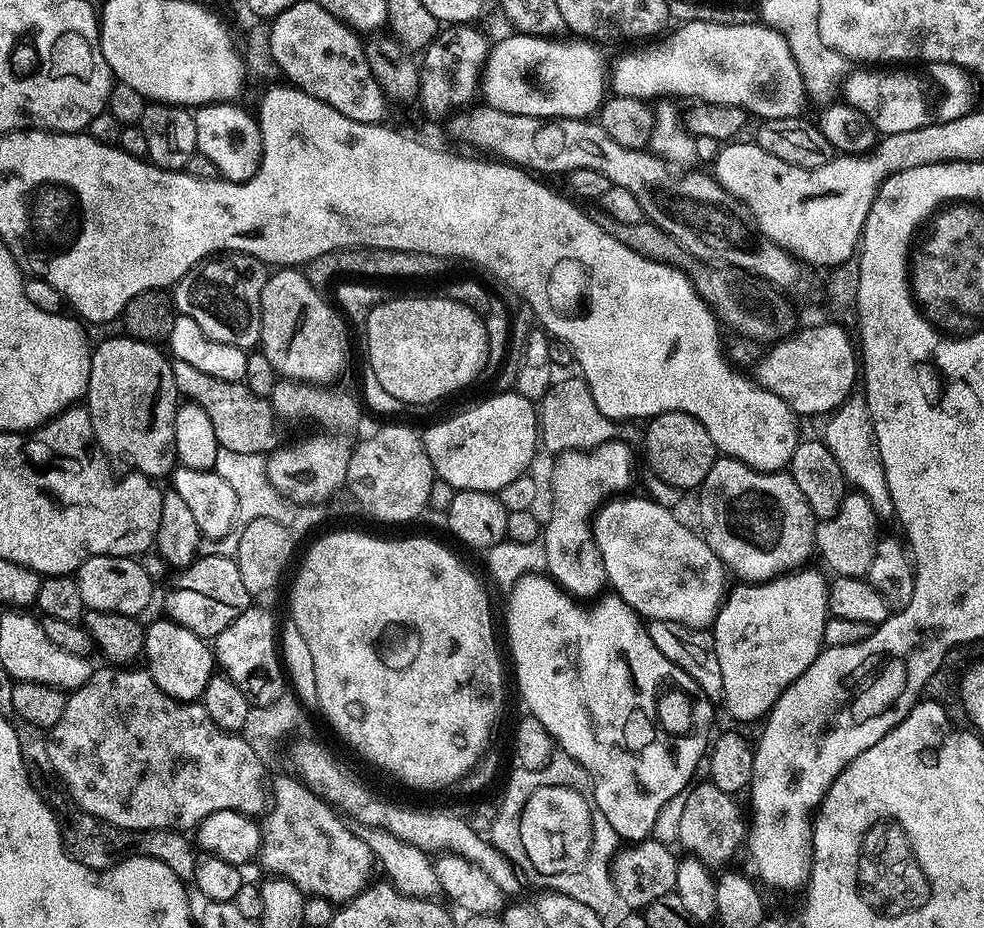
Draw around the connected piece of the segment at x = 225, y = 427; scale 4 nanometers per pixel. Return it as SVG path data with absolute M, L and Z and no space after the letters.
M173 359L172 369L177 393L191 403L202 406L202 410L210 414L214 438L218 438L221 448L234 450L234 454L268 454L277 447L278 417L265 397L254 394L241 381L202 374L202 370L198 370L198 366L190 366L190 362Z

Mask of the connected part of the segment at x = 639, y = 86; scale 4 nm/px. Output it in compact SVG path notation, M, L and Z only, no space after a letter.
M689 20L682 24L672 34L667 33L660 38L664 40L657 39L654 42L657 43L648 48L626 54L615 64L613 72L612 69L610 72L610 86L615 95L643 100L682 96L685 100L738 106L763 121L796 117L803 113L802 102L805 103L807 92L784 35L760 22L756 25L734 26Z

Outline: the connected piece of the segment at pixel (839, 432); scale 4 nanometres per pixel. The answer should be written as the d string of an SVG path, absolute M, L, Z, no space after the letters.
M853 394L840 403L840 407L827 417L822 439L825 446L834 454L838 466L842 466L845 481L853 489L867 497L871 509L878 520L893 517L893 499L890 498L889 483L886 482L885 467L882 466L881 452L878 450L873 422L870 418L868 402L862 394Z

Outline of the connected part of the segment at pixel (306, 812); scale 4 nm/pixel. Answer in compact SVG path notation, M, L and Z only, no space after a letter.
M295 775L280 776L273 784L271 781L270 811L267 816L268 821L263 821L262 824L258 860L269 868L269 873L294 882L294 886L298 886L301 892L308 896L321 896L333 902L350 901L368 887L373 879L374 857L370 846L366 846L363 835L355 836L336 809L314 795Z

